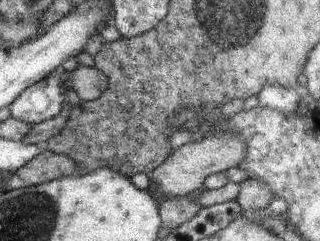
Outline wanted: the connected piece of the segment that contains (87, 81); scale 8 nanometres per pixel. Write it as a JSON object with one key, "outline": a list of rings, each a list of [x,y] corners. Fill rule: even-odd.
{"outline":[[[79,65],[71,71],[71,88],[79,96],[80,101],[96,100],[108,88],[107,76],[96,66]]]}

